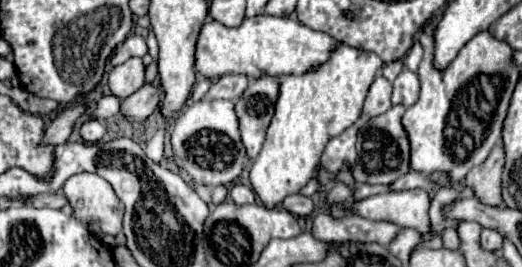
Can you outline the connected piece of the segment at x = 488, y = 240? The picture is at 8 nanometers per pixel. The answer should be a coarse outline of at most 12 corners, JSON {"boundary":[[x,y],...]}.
{"boundary":[[484,229],[480,247],[498,251],[502,235],[494,229]]}

